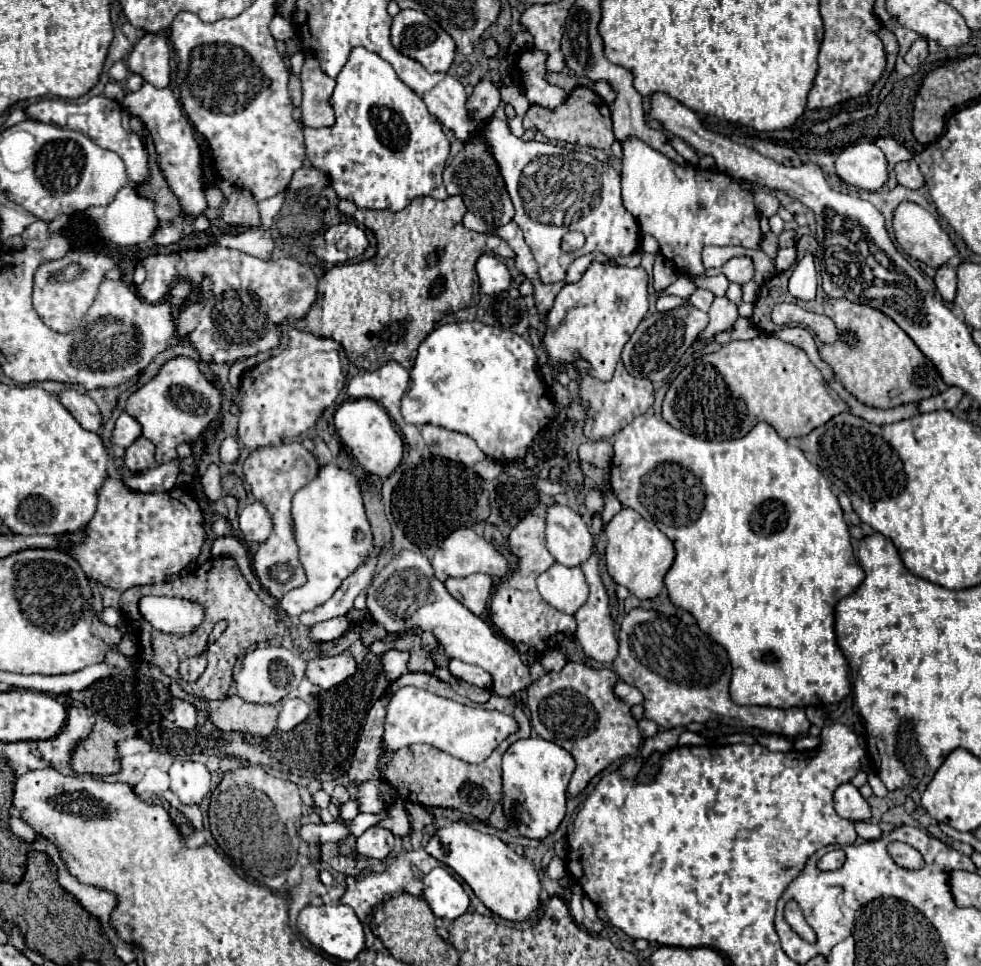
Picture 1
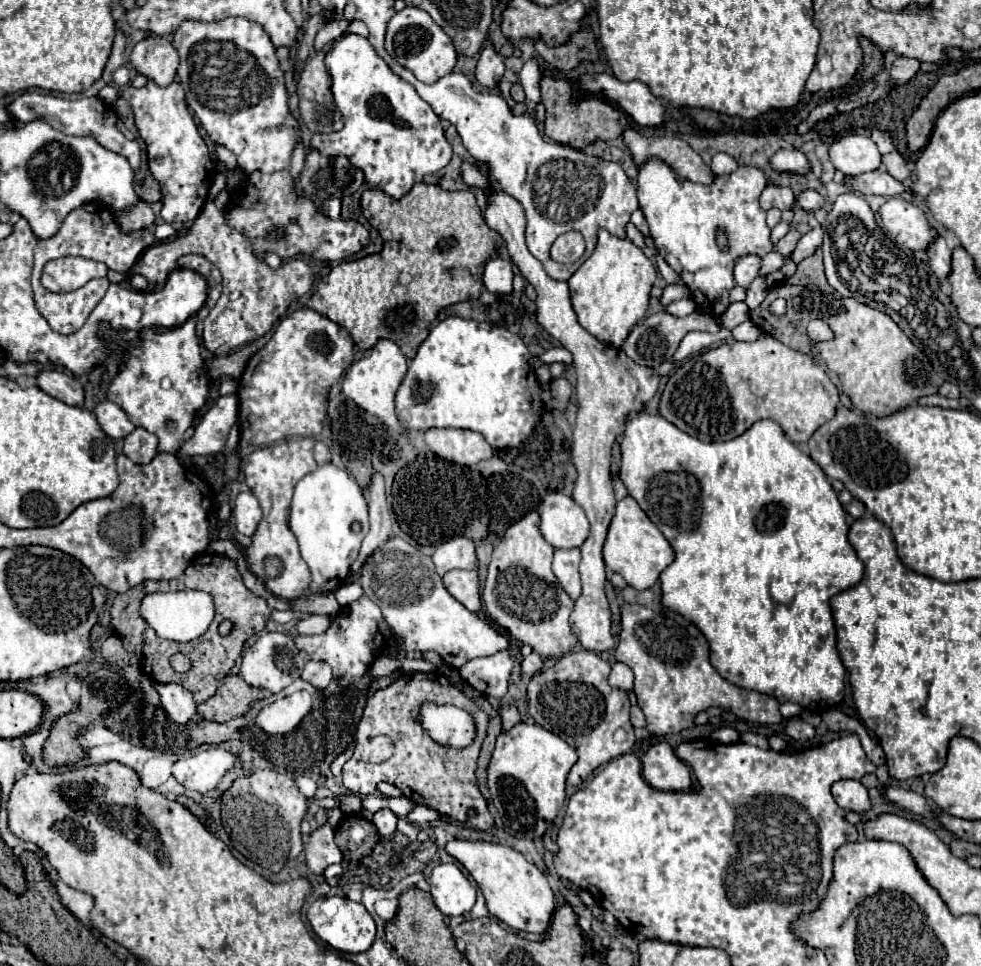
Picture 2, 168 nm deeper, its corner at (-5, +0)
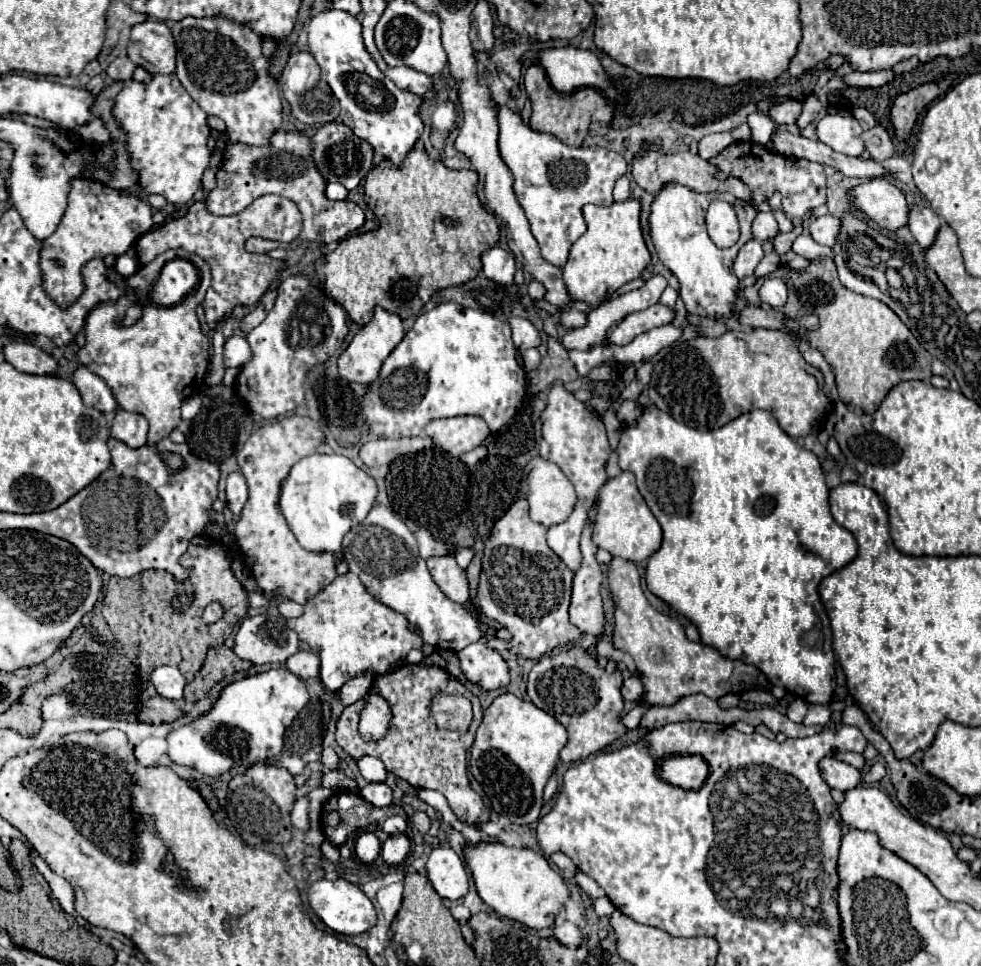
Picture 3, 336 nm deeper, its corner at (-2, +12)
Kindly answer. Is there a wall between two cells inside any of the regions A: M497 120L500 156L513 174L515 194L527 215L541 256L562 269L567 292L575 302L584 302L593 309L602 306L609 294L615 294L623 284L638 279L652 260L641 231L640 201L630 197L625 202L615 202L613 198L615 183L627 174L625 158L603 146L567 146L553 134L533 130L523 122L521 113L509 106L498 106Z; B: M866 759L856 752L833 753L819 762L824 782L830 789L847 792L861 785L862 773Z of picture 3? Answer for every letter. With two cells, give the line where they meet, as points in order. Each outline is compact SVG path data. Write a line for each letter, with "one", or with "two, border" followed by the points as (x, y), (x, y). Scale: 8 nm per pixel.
A: two, border (614, 202), (608, 206), (587, 203), (582, 208), (586, 230), (570, 246), (562, 269)
B: two, border (833, 754), (838, 759), (845, 761), (860, 771)

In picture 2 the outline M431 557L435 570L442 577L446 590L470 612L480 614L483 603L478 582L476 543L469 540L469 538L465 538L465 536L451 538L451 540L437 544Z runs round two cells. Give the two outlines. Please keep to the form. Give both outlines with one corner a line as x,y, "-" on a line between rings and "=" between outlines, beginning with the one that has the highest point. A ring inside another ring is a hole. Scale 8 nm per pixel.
465,536
437,544
431,557
440,577
454,569
477,570
476,543
=
454,569
446,572
442,582
446,590
470,612
480,614
483,609
477,570

